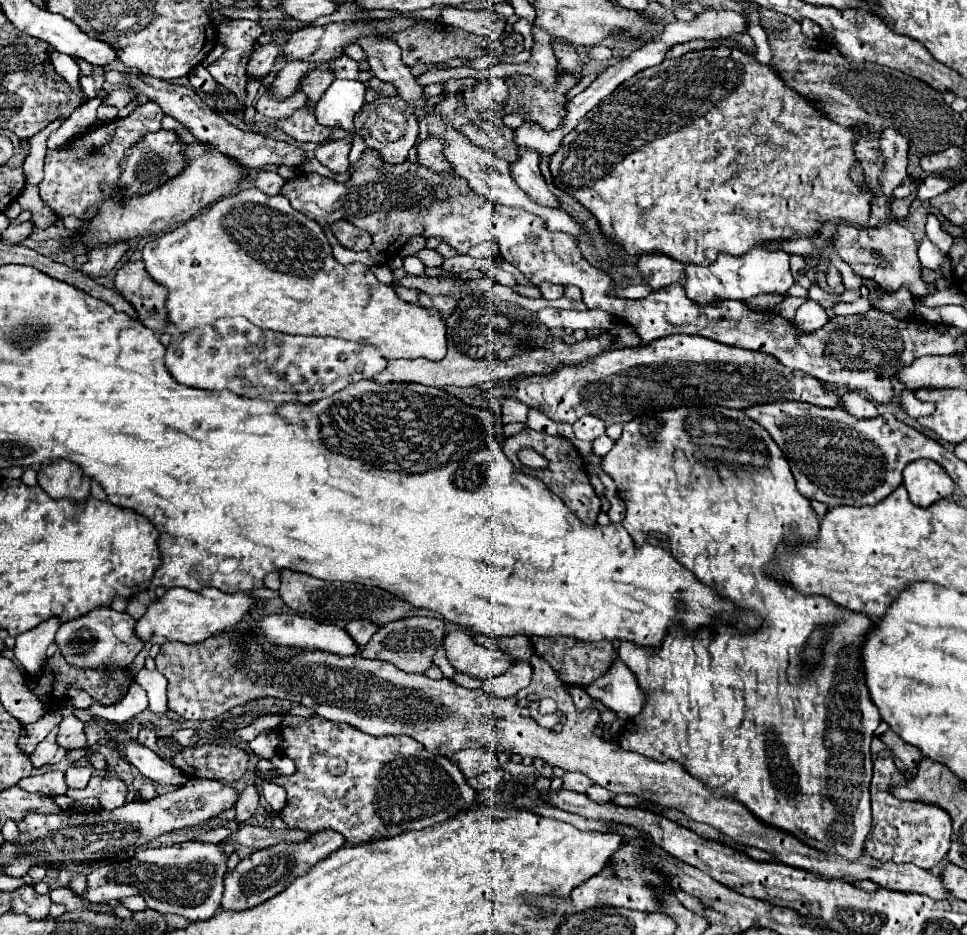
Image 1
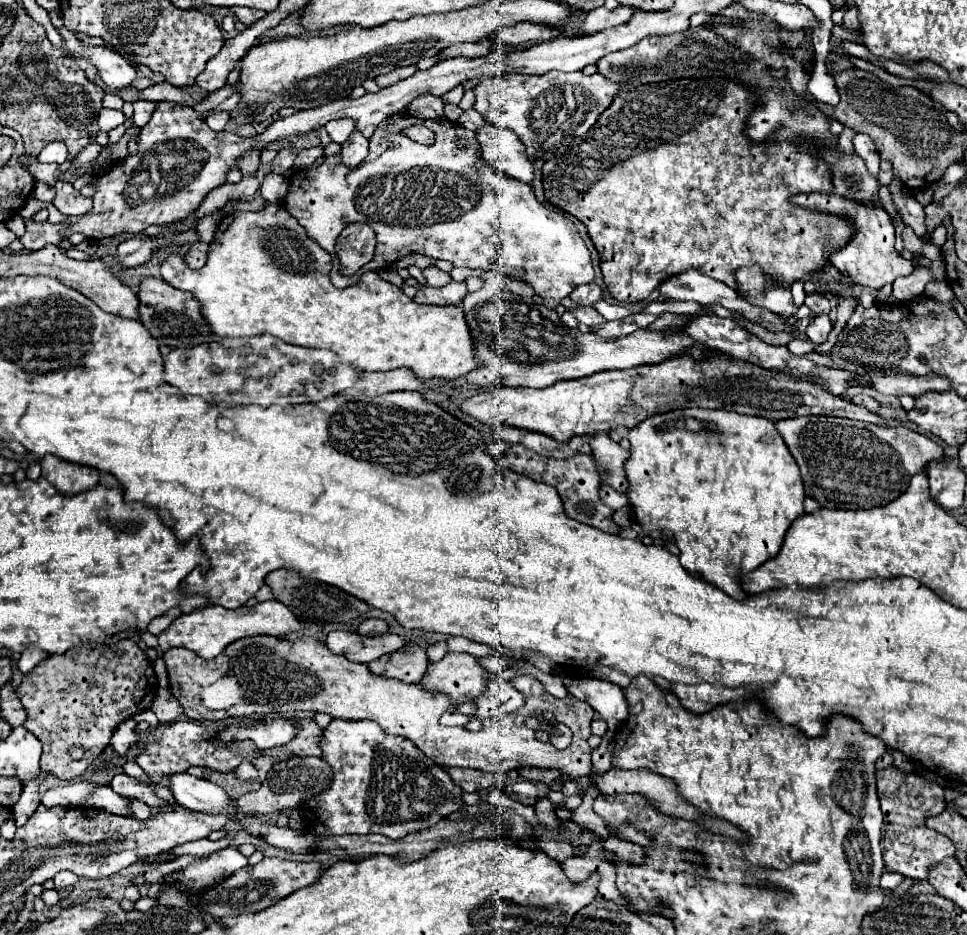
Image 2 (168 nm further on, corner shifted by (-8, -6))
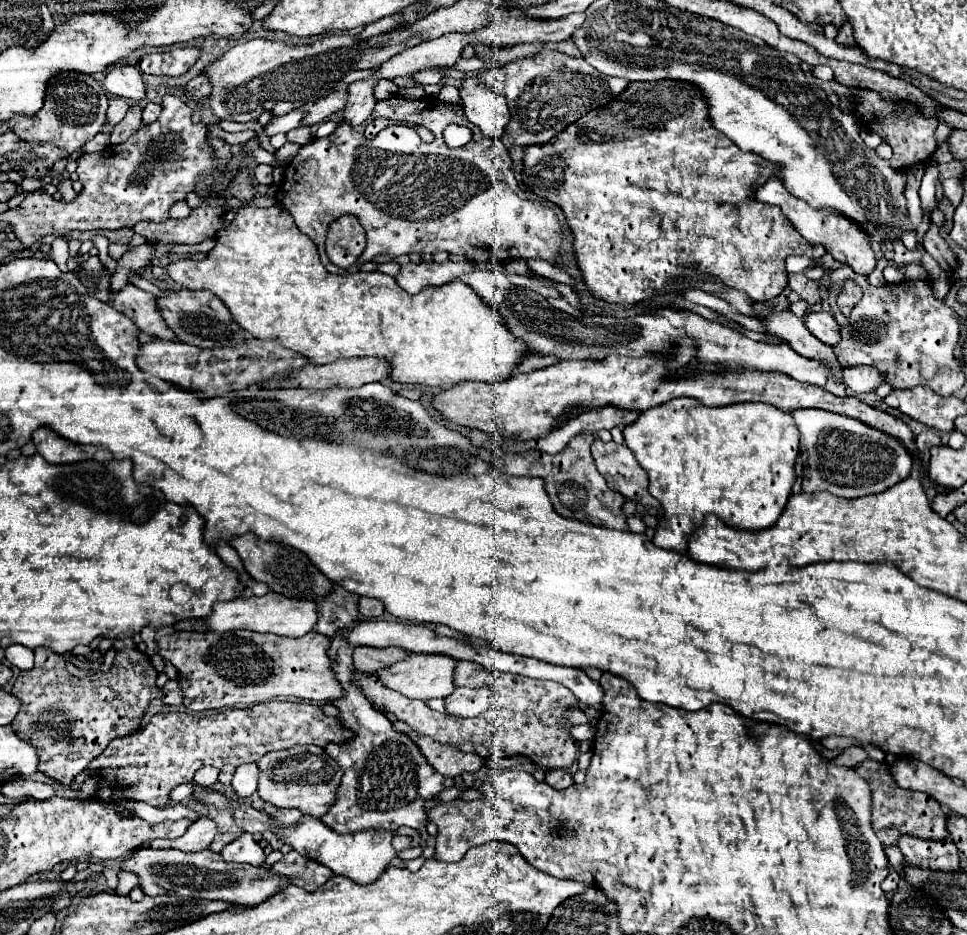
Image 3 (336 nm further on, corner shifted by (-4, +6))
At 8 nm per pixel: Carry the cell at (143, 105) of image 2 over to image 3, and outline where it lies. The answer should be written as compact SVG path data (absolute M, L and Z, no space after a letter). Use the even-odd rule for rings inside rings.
M148 101L148 103L146 103L146 107L144 107L142 123L144 123L144 125L146 125L146 123L152 123L152 121L156 121L156 119L158 119L158 115L160 115L160 105L158 105L158 103Z

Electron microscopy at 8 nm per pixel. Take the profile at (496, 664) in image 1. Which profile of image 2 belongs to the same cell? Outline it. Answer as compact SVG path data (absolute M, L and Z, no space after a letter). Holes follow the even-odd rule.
M448 653L444 659L440 659L438 663L430 663L424 677L420 679L420 687L424 687L426 691L430 693L444 693L450 697L450 707L446 709L444 713L444 719L442 723L444 725L456 725L456 727L462 727L466 725L470 719L468 717L460 717L460 711L456 709L458 705L466 703L466 701L472 701L476 699L476 695L482 695L484 693L484 687L488 683L488 675L490 671L484 671L478 663L476 657L468 655L468 653Z

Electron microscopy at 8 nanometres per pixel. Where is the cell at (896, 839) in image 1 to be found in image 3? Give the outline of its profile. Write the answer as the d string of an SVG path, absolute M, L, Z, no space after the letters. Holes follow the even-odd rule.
M864 761L858 767L858 773L870 783L872 789L872 827L882 845L898 845L900 835L912 835L918 839L928 841L940 841L948 837L946 831L946 813L936 799L924 793L916 791L904 791L902 787L896 787L892 783L892 777L888 777L888 765L880 761Z

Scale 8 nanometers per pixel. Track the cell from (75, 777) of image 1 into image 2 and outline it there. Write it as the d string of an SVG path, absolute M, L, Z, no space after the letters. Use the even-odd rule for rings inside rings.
M76 781L64 787L52 787L42 795L42 803L46 807L94 807L104 809L112 815L132 817L130 799L114 793L108 785L96 785L92 781Z

